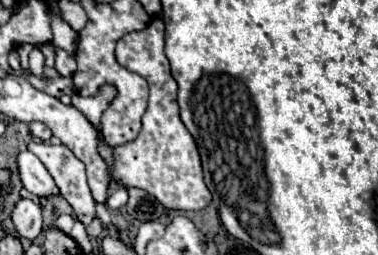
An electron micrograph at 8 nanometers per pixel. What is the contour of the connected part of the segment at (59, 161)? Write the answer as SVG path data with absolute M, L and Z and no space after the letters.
M29 143L29 151L35 153L53 175L61 195L71 203L77 217L87 225L95 217L95 203L87 185L85 165L65 145Z

